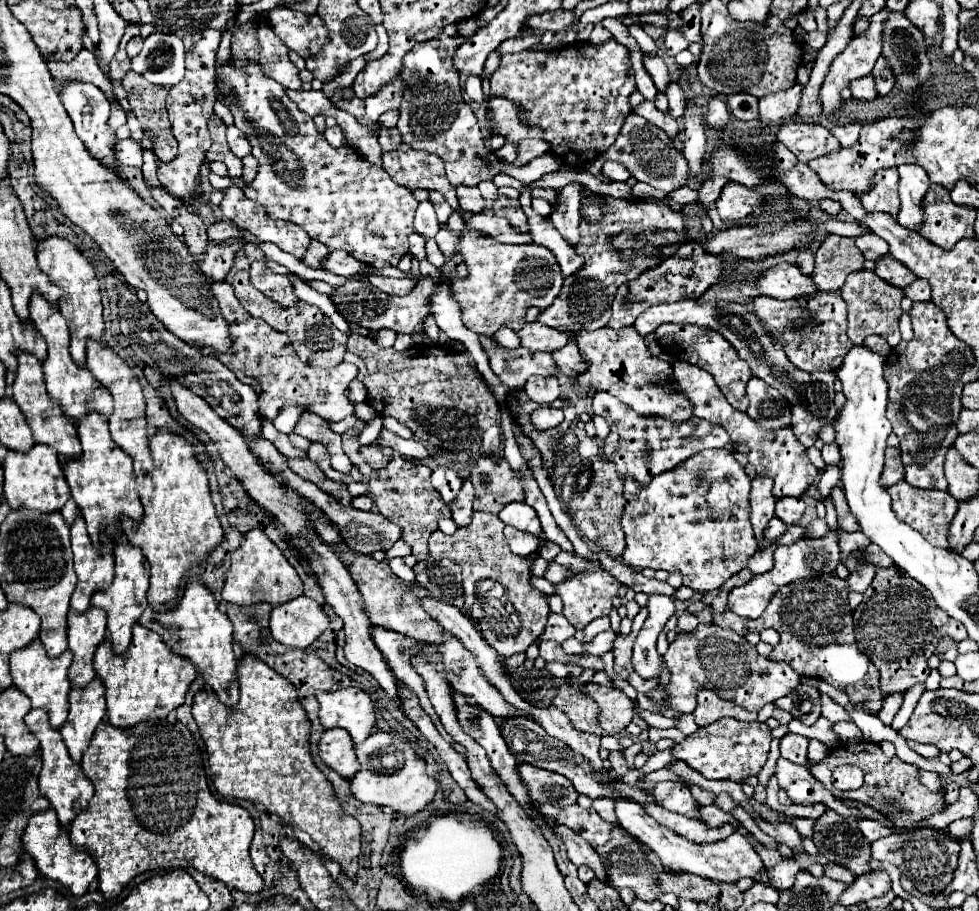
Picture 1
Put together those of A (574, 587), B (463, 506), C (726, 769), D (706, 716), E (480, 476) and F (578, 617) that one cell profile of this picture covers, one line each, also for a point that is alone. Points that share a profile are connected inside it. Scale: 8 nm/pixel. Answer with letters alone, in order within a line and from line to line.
A F
B
C
D
E

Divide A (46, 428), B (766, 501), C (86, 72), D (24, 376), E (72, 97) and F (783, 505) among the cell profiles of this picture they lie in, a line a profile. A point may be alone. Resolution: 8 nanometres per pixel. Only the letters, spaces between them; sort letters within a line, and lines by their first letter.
A D
B
C
E
F

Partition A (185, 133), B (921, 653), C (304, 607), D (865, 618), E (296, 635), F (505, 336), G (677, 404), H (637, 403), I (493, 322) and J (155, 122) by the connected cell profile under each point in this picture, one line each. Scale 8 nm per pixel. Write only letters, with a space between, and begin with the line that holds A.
A
B D
C E
F
G H
I
J

